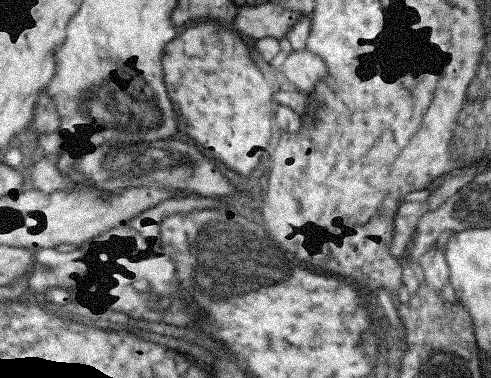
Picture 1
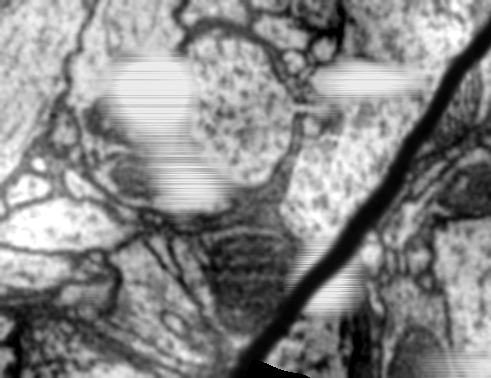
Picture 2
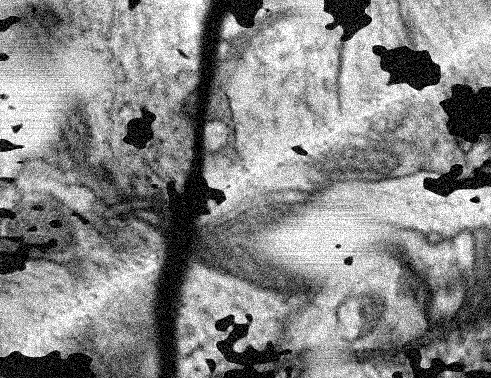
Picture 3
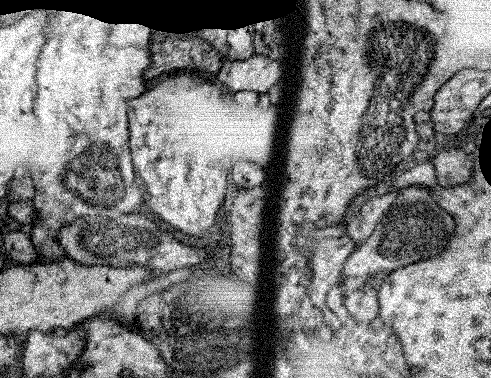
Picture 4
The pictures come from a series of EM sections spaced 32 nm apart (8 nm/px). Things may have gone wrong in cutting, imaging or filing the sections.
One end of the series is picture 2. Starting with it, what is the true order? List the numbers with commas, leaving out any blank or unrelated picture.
2, 1, 4, 3

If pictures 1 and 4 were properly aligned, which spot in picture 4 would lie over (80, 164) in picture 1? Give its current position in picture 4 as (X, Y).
(55, 237)

